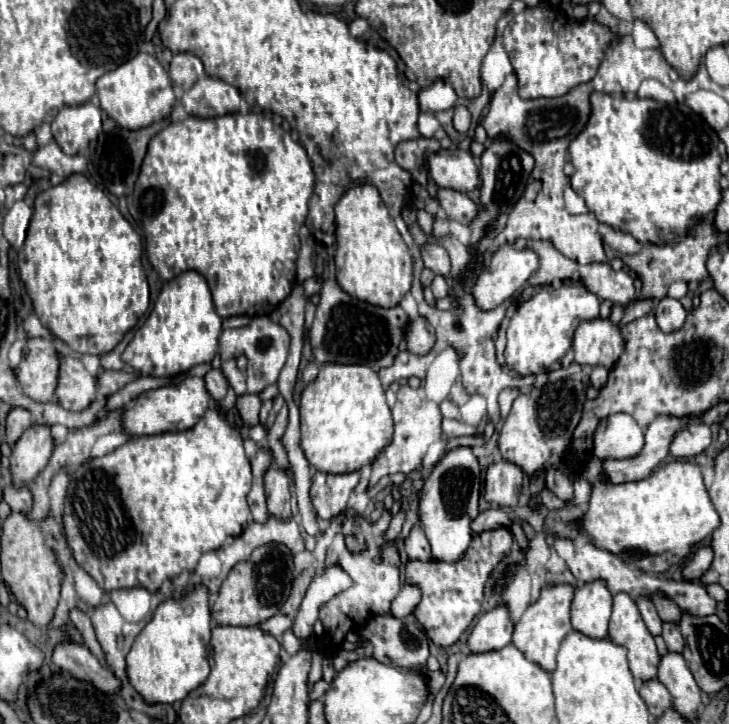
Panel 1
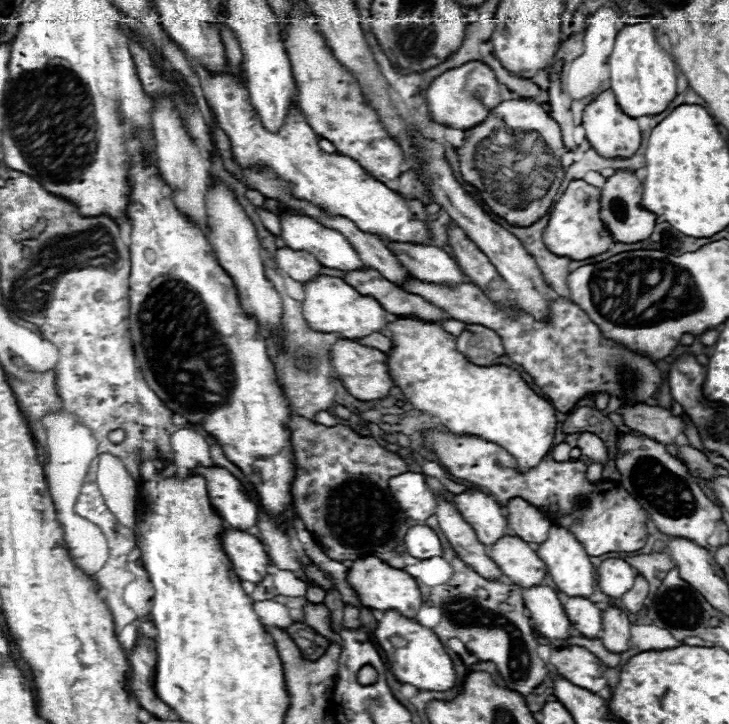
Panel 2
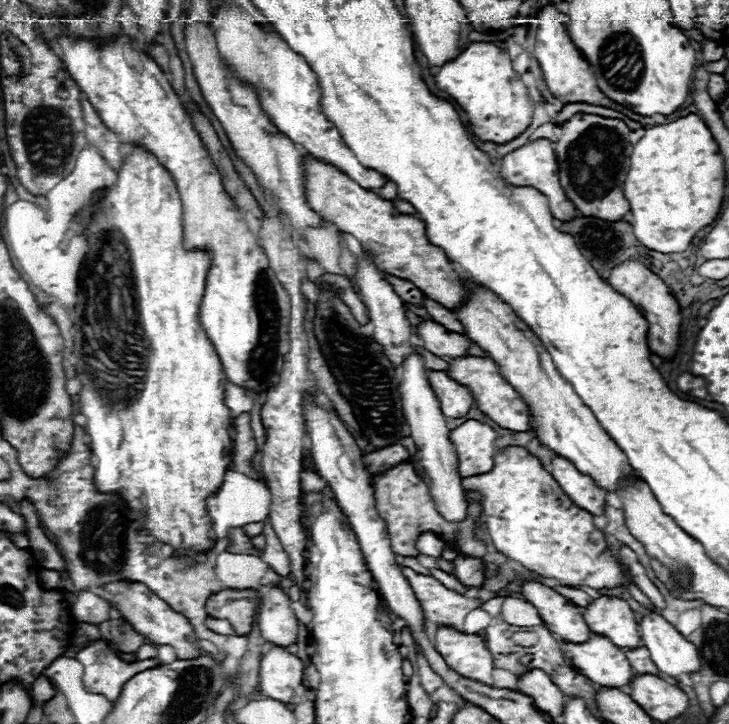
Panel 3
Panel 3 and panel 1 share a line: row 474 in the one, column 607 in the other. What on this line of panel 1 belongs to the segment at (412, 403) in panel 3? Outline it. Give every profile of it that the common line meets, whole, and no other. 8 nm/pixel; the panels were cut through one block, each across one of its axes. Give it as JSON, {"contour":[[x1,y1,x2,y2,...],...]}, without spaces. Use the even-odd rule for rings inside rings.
{"contour":[[614,414,600,422,594,434,594,456,600,460,634,458,644,448,644,430,628,414]]}

